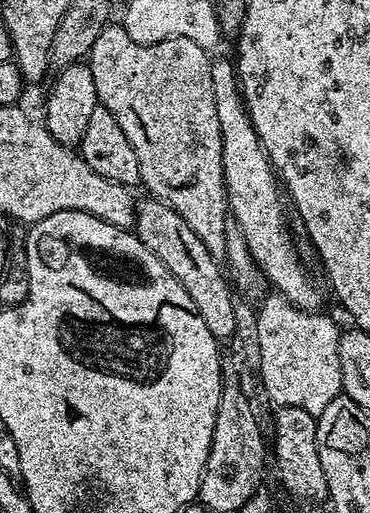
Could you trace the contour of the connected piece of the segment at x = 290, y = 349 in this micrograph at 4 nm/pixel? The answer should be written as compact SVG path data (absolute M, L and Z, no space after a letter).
M271 293L271 296L259 307L259 316L255 319L253 338L261 349L261 361L257 368L259 379L263 382L263 391L275 402L276 408L292 407L305 409L305 413L318 416L341 394L341 356L337 353L341 327L338 327L327 315L319 314L316 310L303 311L293 305L284 295Z

